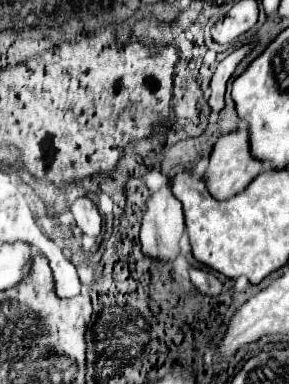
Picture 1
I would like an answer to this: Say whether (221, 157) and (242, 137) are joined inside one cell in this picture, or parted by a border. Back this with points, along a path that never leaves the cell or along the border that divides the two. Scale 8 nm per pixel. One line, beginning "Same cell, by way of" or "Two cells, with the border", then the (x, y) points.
Same cell, by way of (232, 148)

